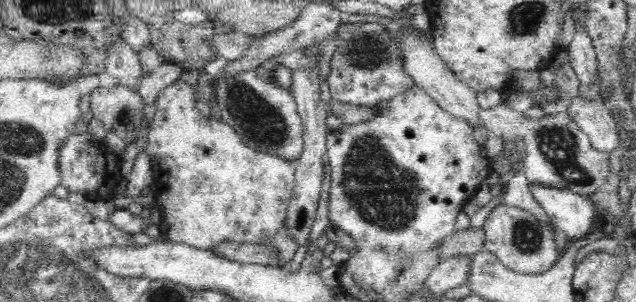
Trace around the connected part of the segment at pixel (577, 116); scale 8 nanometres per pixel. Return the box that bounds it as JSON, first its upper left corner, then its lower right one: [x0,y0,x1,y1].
[566,93,620,153]

